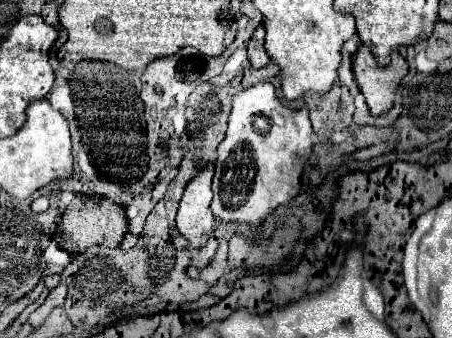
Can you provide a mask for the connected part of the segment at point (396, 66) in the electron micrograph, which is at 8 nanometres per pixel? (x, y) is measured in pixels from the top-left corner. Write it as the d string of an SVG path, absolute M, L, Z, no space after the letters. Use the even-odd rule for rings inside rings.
M365 46L357 48L353 54L353 74L373 116L385 114L393 106L395 86L407 74L407 70L407 60L397 50L391 54L391 62L387 66L379 66L371 50Z

